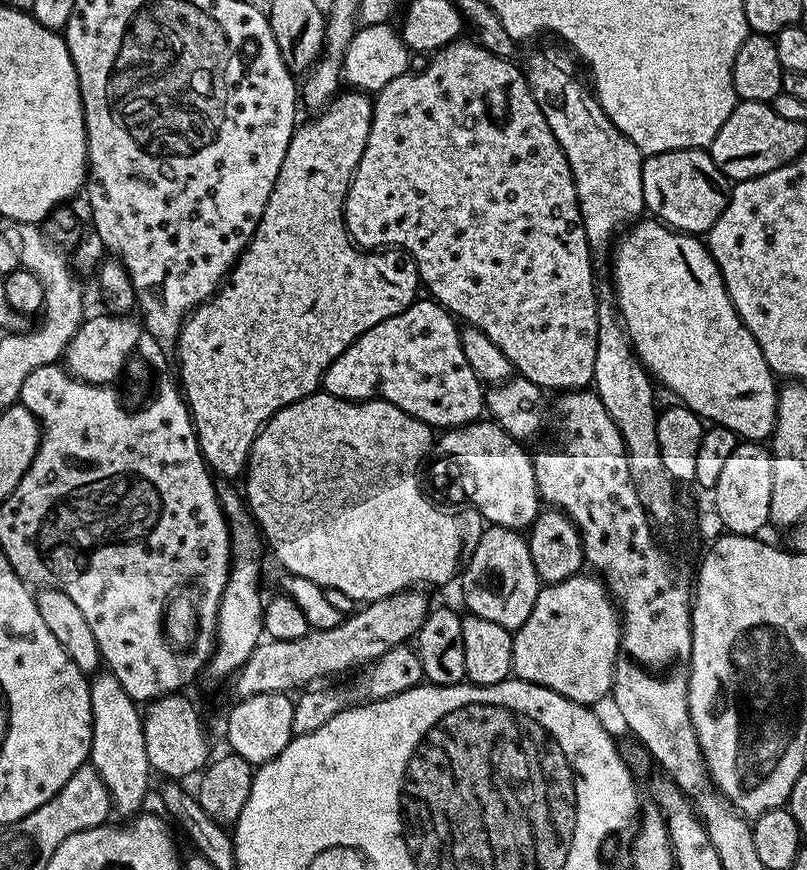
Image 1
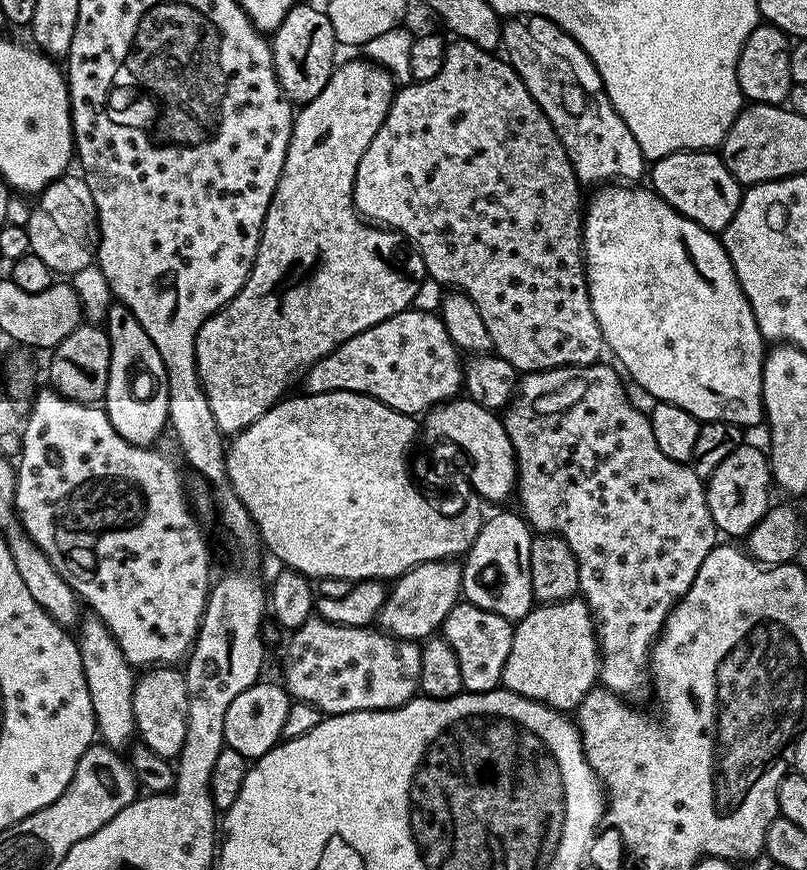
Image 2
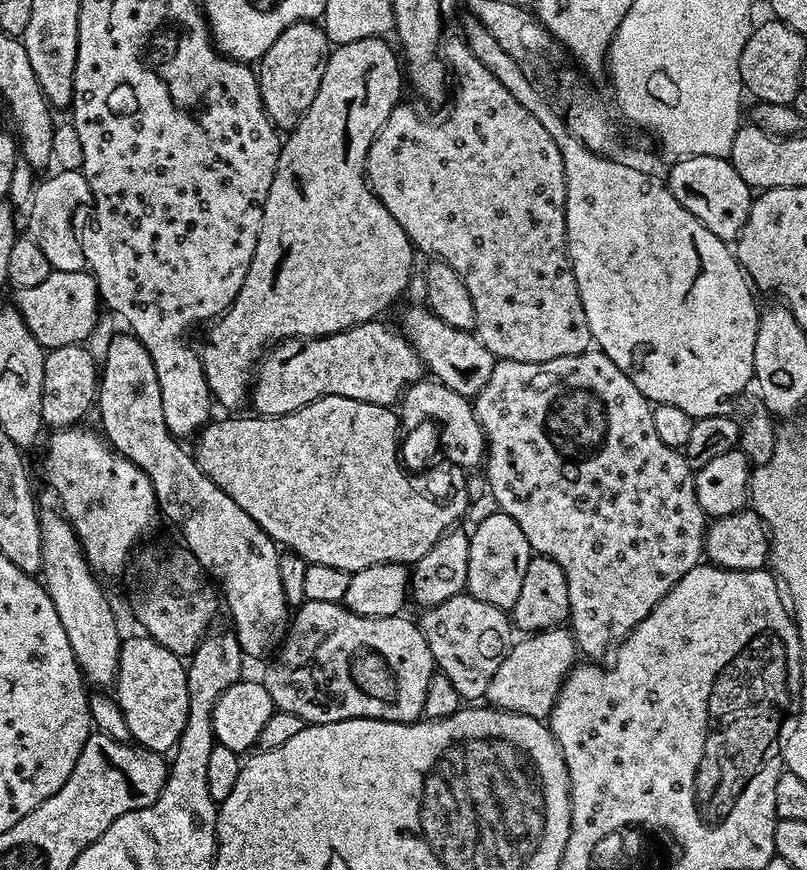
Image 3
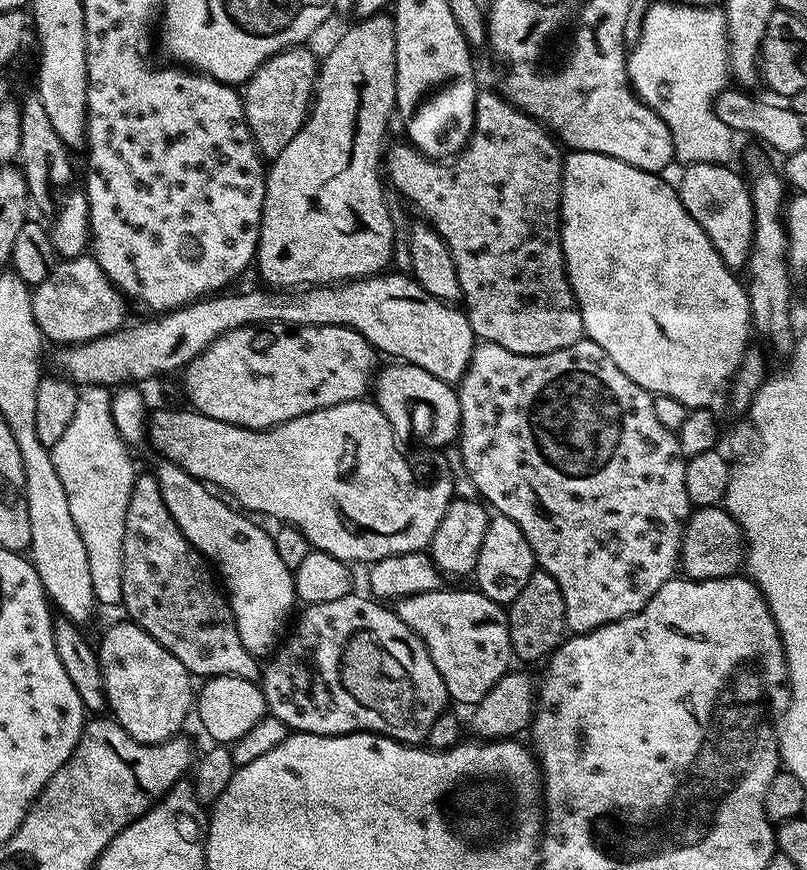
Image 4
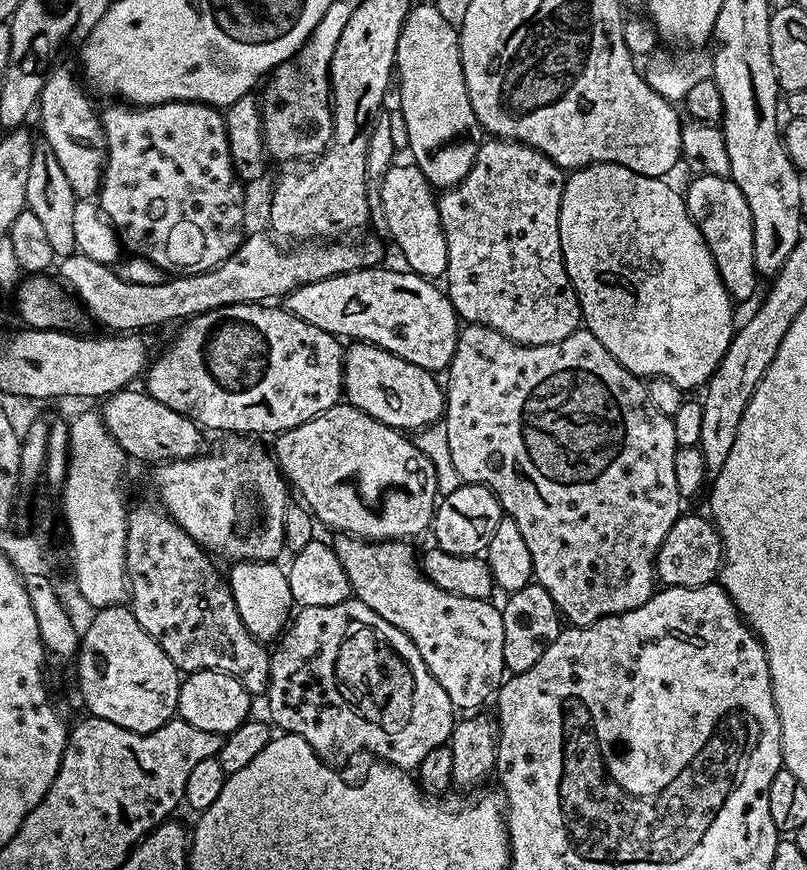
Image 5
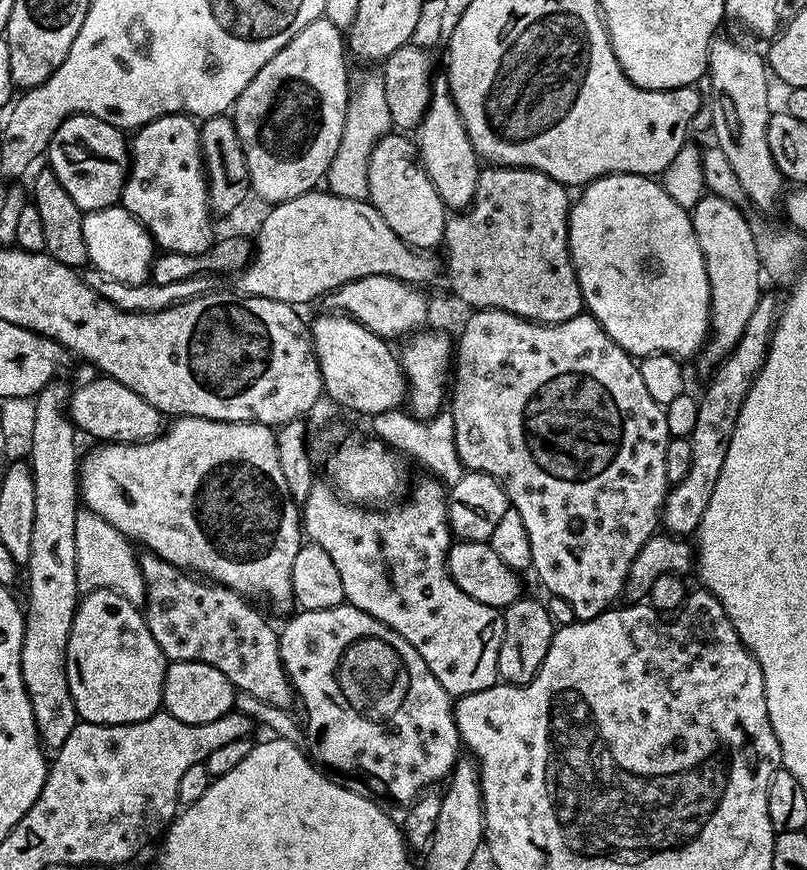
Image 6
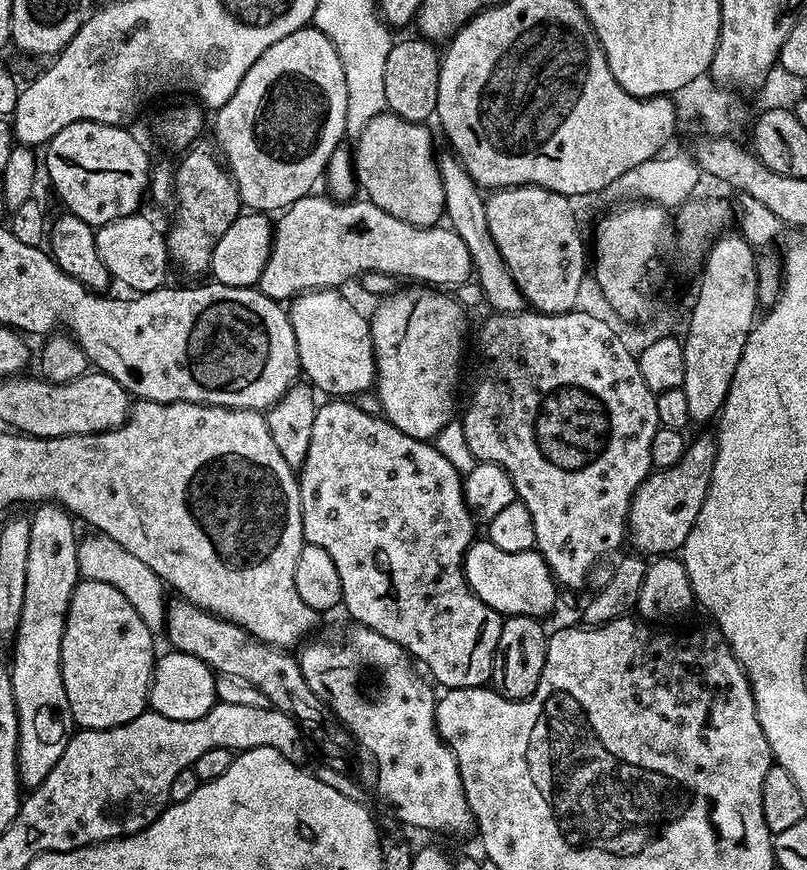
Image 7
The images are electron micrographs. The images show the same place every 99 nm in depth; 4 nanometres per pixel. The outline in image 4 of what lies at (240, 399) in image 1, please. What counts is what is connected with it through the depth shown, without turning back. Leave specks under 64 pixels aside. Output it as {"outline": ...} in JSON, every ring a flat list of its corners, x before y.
{"outline":[[377,14,355,23,329,50,328,57,323,57,308,118,266,172,255,263,260,264,260,276,268,283,265,285,280,290,375,276,387,269,384,267,392,256,396,228,392,225,391,210,384,205,382,153,386,148,383,140,388,119,394,116,396,107,396,22,391,15]]}

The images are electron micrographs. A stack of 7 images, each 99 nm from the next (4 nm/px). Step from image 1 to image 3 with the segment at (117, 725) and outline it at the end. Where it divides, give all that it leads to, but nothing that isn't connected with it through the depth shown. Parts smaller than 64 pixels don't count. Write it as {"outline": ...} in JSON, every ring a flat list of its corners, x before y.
{"outline":[[59,511,40,512,40,533,42,583,54,602,54,610,58,610,58,622,62,622,66,638,70,638,70,650,74,650,80,674,89,685,96,684,92,686,115,685,122,631,116,625,116,612,103,586,96,581,97,573,88,565,76,531]]}

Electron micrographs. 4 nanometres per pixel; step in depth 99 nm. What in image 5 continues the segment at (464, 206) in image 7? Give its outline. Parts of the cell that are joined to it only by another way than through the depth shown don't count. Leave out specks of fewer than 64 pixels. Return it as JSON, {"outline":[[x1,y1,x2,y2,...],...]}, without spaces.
{"outline":[[420,4,417,8,416,5,409,7,408,17,402,26,402,34,398,38,395,71,398,73,398,84,400,80,400,112,404,115,404,132,408,135,408,148,412,151,413,156,411,156,411,159,414,161,416,167,422,170,425,178,432,183,433,189,447,190,453,188,455,184,460,184,464,181,466,174,470,174,470,170,474,166,476,155,482,143,482,129,478,118,474,114,474,106,470,106,470,94,467,90,462,58,460,57,460,34,457,25,453,21,451,24,432,4]]}

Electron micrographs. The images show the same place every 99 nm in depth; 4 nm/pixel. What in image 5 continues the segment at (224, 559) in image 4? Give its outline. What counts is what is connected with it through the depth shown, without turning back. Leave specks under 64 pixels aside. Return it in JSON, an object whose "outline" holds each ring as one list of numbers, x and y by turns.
{"outline":[[245,560,233,563,232,573,229,571,226,576,242,626,246,626,252,637,261,642,275,641,287,629,294,612,287,571,278,565,267,560]]}

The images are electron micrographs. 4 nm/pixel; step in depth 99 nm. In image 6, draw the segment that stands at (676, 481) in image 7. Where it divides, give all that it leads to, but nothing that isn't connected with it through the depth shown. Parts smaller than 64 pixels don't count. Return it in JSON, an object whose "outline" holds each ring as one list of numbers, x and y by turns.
{"outline":[[768,294,761,295,758,306,754,306,750,323,746,325,746,330,742,330,742,338,738,338,728,357,716,365,708,389,704,396,699,397,698,419,694,421,690,437,694,450,694,458,690,458,690,470,686,473,686,478,682,478,682,482,669,487,668,496,664,500,662,524,671,535,688,538,691,537,691,532,693,535,699,529,702,514,706,514,706,506,710,506,710,498,714,495,718,474,722,474,722,462,726,462,726,450,730,450,730,438,734,438,734,426,738,426,742,402,746,402,752,380,766,362,772,332,776,328,781,308,779,299,776,301]]}

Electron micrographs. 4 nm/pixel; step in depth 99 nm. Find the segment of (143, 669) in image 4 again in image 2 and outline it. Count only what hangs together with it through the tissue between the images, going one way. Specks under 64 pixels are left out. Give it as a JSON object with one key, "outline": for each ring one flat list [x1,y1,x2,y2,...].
{"outline":[[156,666,145,671,134,686,134,718,139,743,150,746,154,754,175,758,186,742,188,691,183,671,172,666]]}

